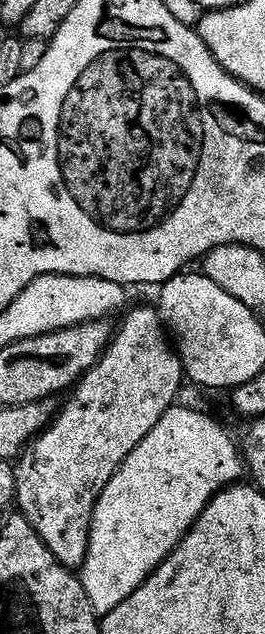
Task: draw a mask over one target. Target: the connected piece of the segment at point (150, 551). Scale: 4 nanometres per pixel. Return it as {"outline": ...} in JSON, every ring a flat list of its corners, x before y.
{"outline":[[181,406,169,408,164,414,164,418,160,418,160,422,156,422,156,426,152,426,148,438,144,438,144,442,140,442,140,446,136,446,136,450,132,450,132,454,123,462,120,470,116,470,116,474,110,479,108,486,104,486,104,494,100,494,100,498,96,502,96,510,90,527,88,554,80,569,82,585,88,594,88,602,92,602,95,612,105,614,116,610,116,606,123,604,174,553,174,547,190,532,190,527,198,521,210,499,220,492,225,492,227,488,237,485,241,481,238,480,241,476,244,476,244,461,239,441,235,437,233,440,212,417,205,416,204,413,197,412,194,408,181,408]]}

